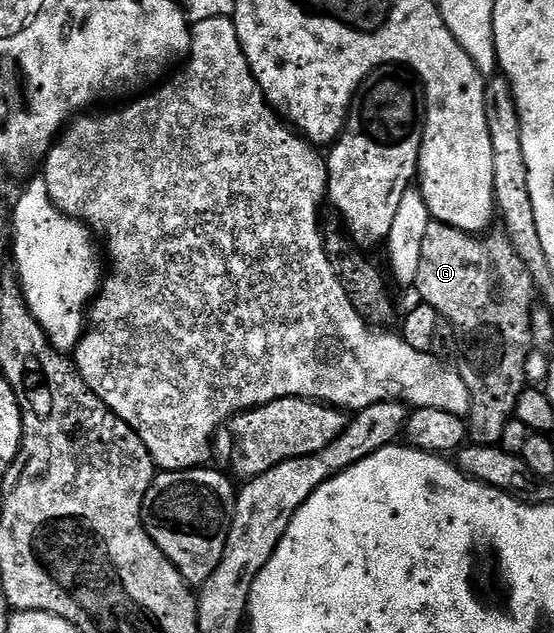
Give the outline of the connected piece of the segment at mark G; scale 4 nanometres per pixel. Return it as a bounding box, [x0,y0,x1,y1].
[413,221,537,447]

